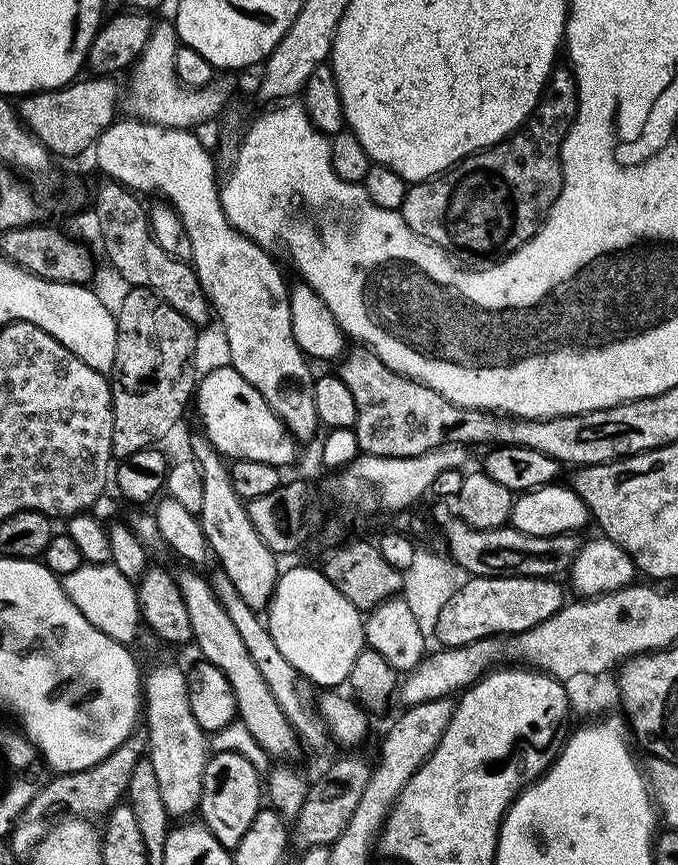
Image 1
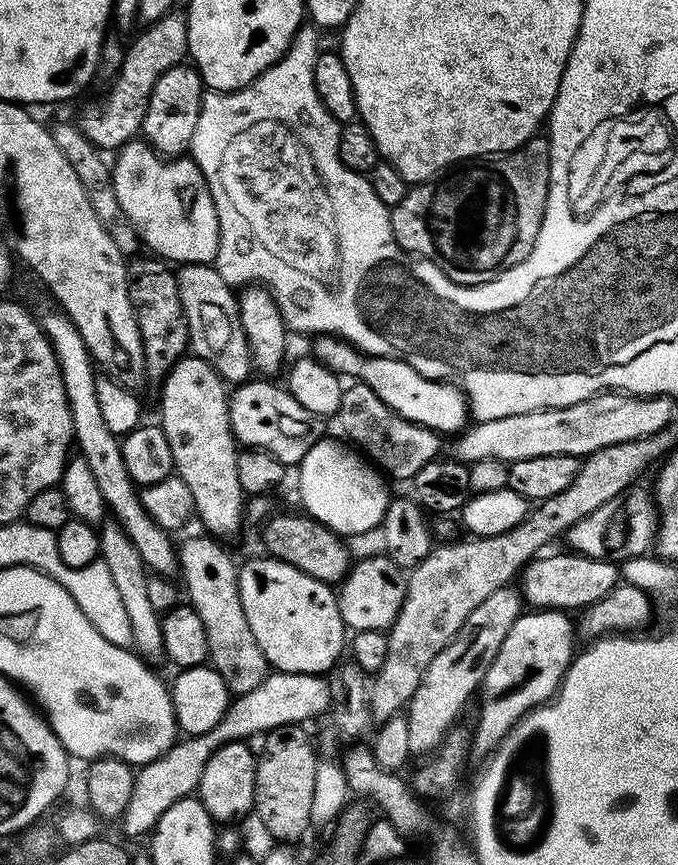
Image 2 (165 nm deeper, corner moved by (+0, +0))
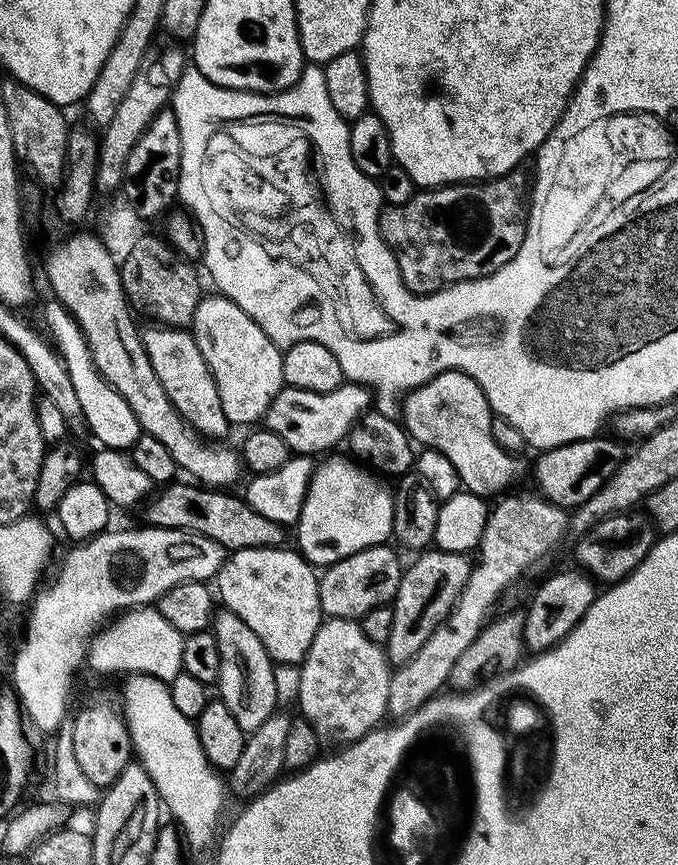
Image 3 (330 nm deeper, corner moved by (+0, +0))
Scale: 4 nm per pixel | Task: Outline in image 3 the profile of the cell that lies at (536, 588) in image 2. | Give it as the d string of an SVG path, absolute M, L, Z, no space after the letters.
M633 510L608 516L577 540L580 540L576 544L576 560L580 563L577 565L601 585L611 586L625 580L653 552L658 543L658 529L647 511Z

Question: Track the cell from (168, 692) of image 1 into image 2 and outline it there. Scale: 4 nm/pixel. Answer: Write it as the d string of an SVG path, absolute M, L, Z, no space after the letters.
M108 522L99 529L100 554L99 559L106 562L110 569L110 578L114 578L114 587L118 594L122 594L122 607L126 610L126 618L130 618L130 630L132 631L131 647L145 661L152 662L155 656L164 656L164 643L162 642L162 626L160 625L161 613L156 612L147 594L147 582L150 573L144 567L138 550L134 550L134 542L120 529L115 522Z

